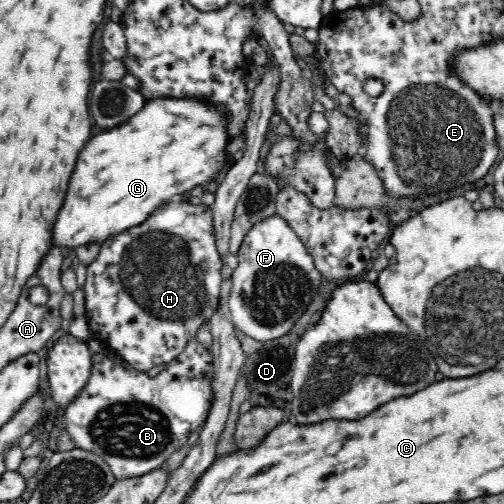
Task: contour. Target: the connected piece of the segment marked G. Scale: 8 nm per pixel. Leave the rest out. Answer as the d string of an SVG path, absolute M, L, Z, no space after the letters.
M163 98L148 101L142 110L128 118L122 126L90 138L76 160L76 170L70 176L64 204L52 226L54 248L66 247L75 251L79 247L103 243L115 234L139 226L159 207L190 191L196 184L207 187L210 180L226 163L224 146L228 144L224 131L226 115L218 107L196 99Z

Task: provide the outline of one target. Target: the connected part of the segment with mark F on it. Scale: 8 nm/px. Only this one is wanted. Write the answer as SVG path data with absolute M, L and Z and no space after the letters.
M270 216L252 226L245 235L241 248L238 250L238 266L231 271L226 285L226 306L234 327L242 330L246 336L260 342L271 341L284 336L304 314L322 280L321 272L314 266L313 259L301 244L298 236L288 222L280 216Z

